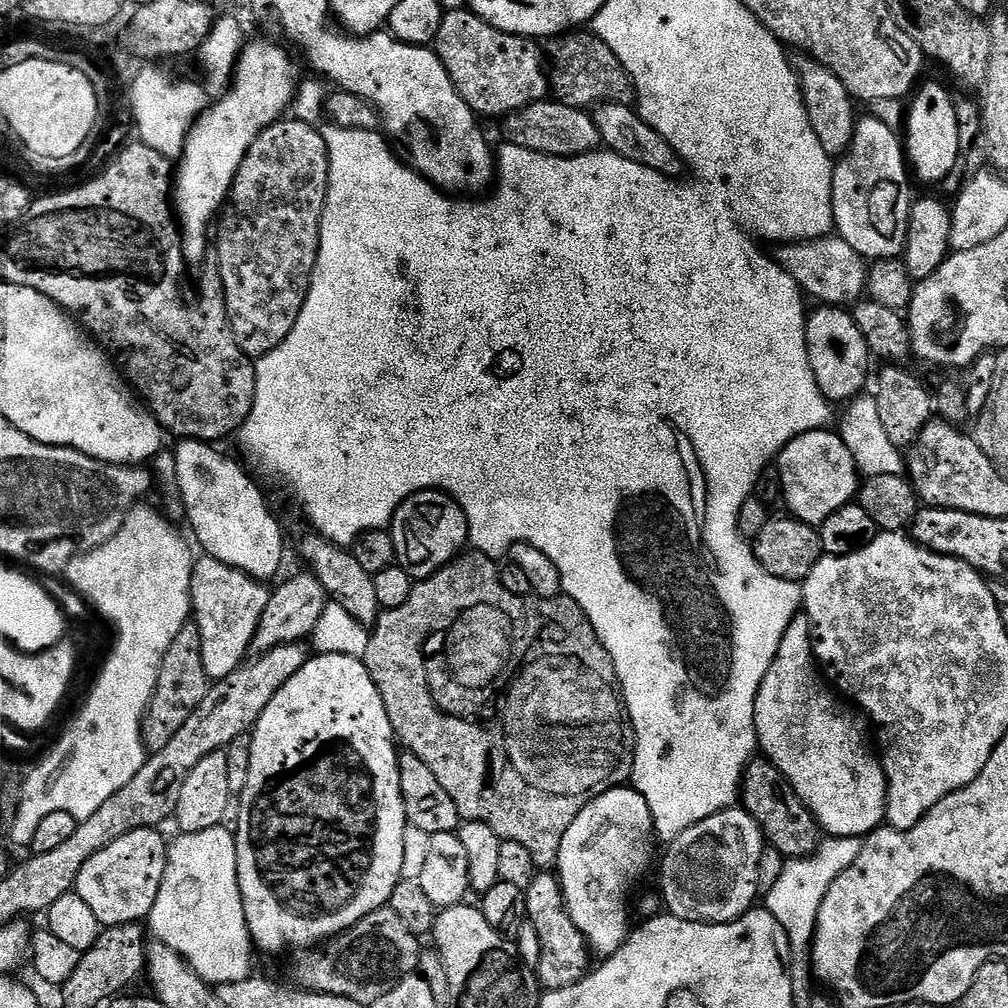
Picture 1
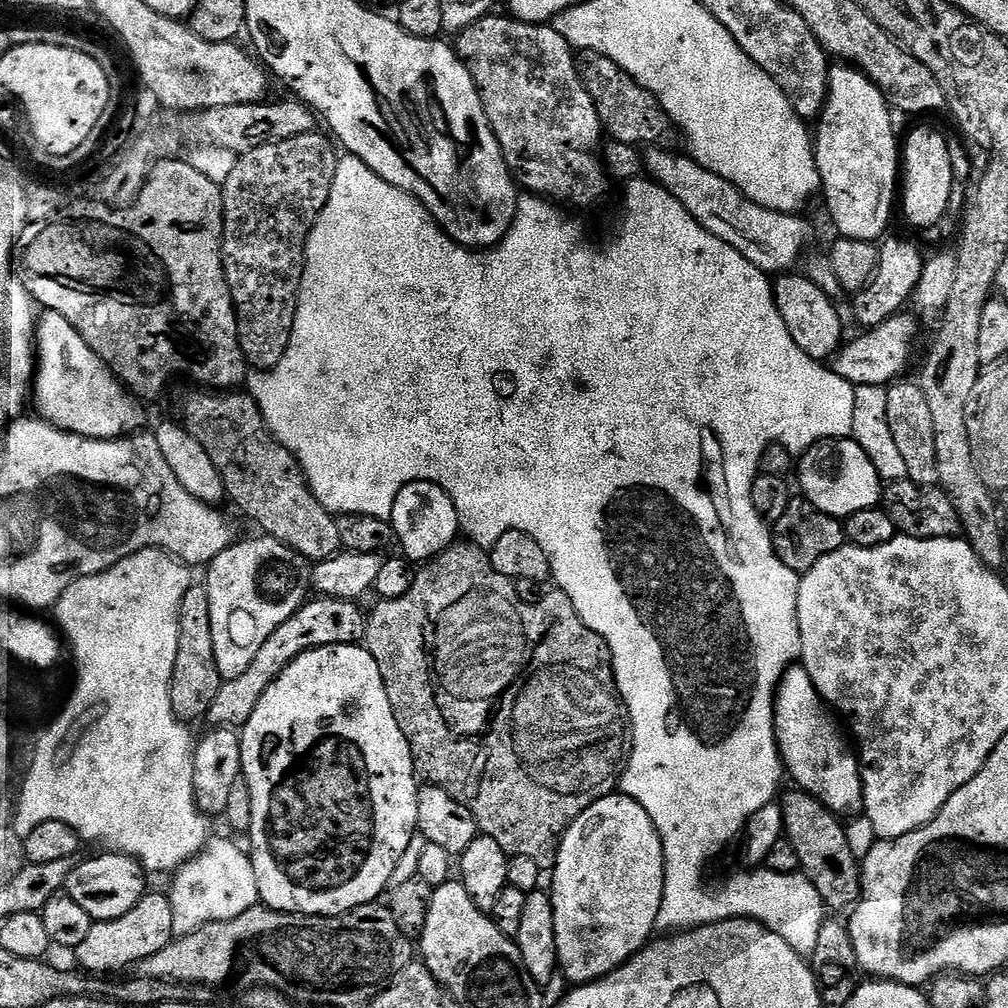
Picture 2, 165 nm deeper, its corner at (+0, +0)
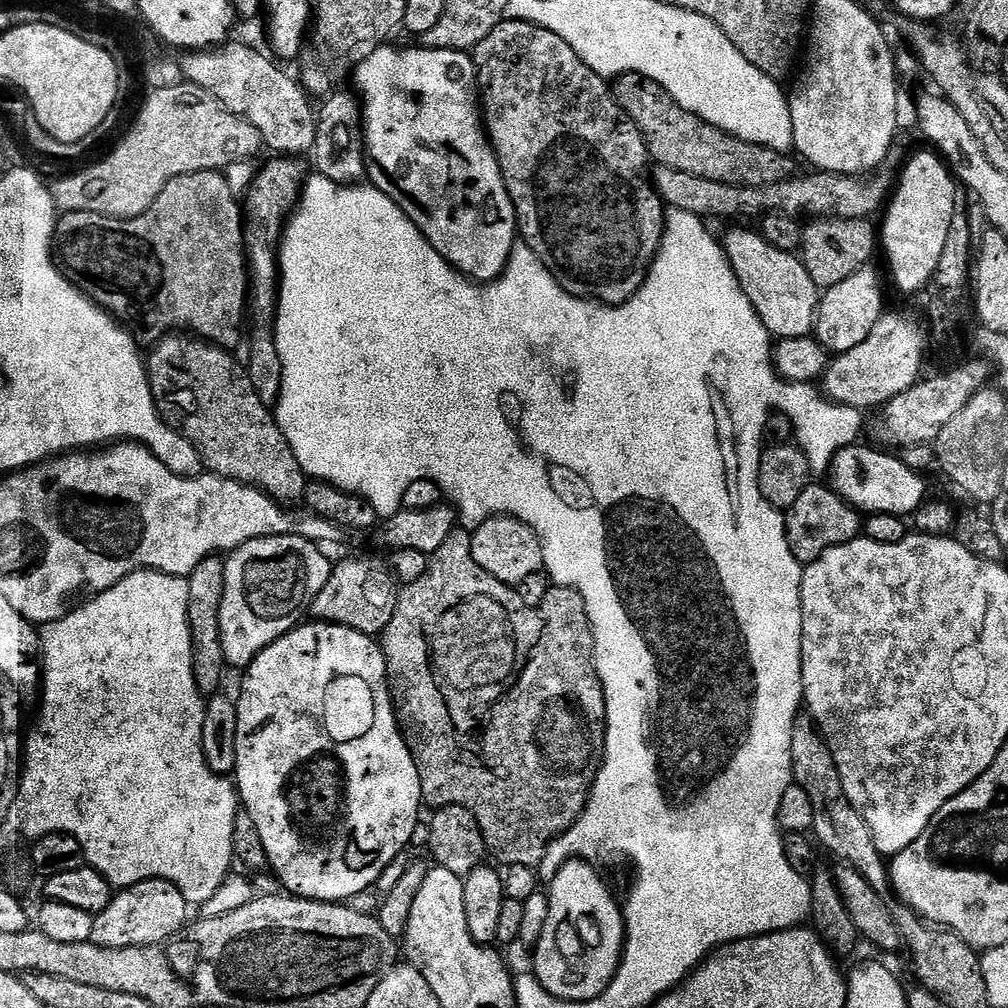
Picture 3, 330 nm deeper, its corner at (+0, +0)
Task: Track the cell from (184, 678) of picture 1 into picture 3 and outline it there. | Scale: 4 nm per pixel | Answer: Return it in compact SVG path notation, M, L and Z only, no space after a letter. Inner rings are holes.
M219 555L207 556L186 577L190 598L188 599L188 625L192 635L192 665L194 666L194 682L201 694L216 694L221 691L220 683L224 680L226 661L222 650L222 634L220 633L220 611L222 610L222 594L226 590L225 561Z

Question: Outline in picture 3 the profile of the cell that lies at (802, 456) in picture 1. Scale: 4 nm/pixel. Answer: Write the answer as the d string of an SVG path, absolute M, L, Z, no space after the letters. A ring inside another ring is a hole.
M860 447L838 450L838 454L832 459L830 487L853 508L864 514L877 512L905 518L915 514L926 500L923 480L925 477L904 464L899 455L887 456L884 452Z

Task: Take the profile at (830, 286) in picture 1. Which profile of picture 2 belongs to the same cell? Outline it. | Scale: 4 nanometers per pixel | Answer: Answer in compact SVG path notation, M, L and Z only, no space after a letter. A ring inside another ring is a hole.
M664 146L649 147L642 156L643 171L657 184L661 184L671 196L678 198L678 202L682 202L682 206L686 206L688 213L702 227L710 230L710 234L725 240L730 246L734 246L734 250L738 250L738 254L745 256L751 264L758 266L764 272L788 274L795 269L792 267L799 262L800 255L802 255L802 260L805 255L804 247L812 240L812 228L803 220L803 215L791 212L775 212L766 206L758 206L758 202L746 198L746 194L742 194L742 190L738 190L738 186L734 186L730 182L726 182L726 178L706 170L697 160L693 160L691 155L679 156L678 153L667 152L666 149L667 147Z

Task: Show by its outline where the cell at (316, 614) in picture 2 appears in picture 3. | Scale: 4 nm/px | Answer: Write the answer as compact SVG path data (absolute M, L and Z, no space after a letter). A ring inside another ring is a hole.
M352 556L349 560L337 563L332 569L330 578L322 590L315 593L310 600L311 619L326 624L341 624L350 630L358 630L362 634L376 638L386 630L390 618L394 618L394 610L398 599L398 581L383 559L375 560L372 556Z

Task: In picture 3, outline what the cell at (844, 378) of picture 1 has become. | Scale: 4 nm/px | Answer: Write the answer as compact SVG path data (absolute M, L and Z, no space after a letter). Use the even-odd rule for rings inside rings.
M732 228L722 236L724 252L730 266L758 318L767 326L773 337L793 340L812 336L816 326L816 311L820 309L821 289L816 287L814 278L806 270L799 255L778 250L770 246L759 231L748 228Z

